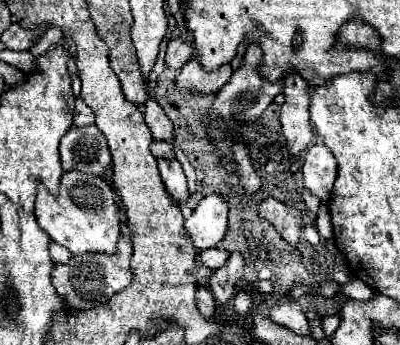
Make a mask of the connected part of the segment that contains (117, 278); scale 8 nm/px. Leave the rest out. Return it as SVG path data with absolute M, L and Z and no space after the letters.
M123 236L117 244L117 252L111 254L111 256L105 256L105 254L71 256L67 264L55 264L53 286L67 300L69 306L79 308L79 310L95 308L95 306L103 304L103 300L121 292L123 288L127 288L133 282L133 272L131 272L131 266L129 266L131 254L133 254L131 238Z

